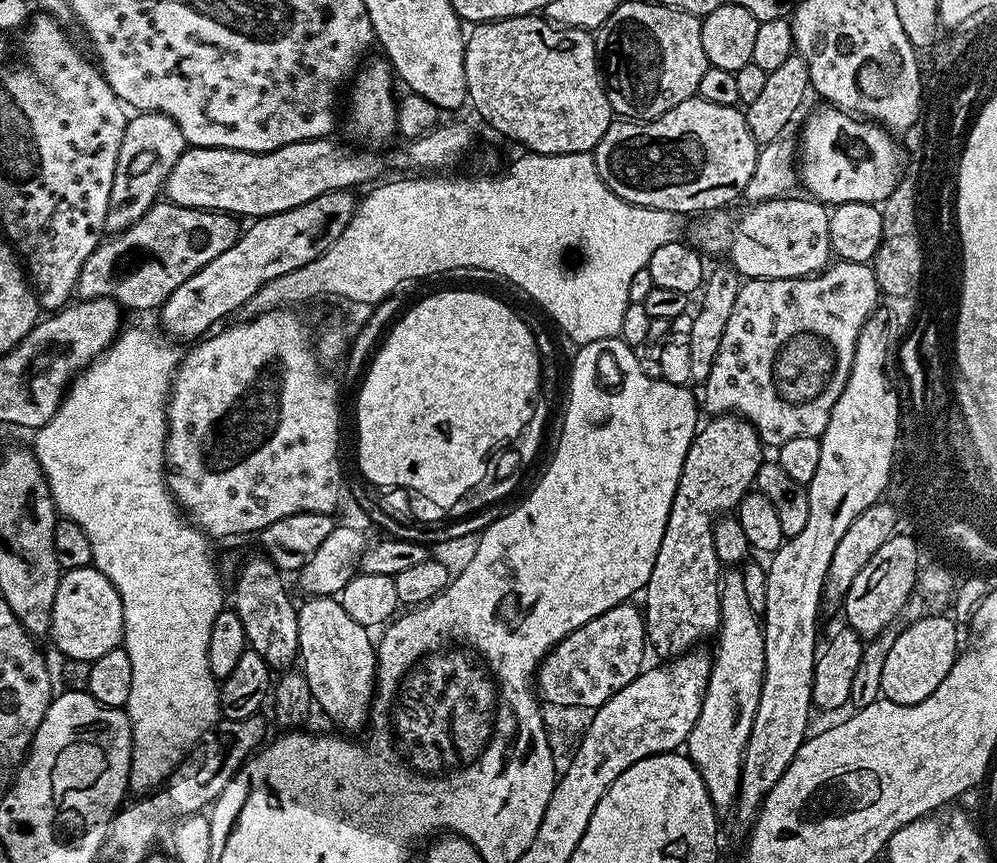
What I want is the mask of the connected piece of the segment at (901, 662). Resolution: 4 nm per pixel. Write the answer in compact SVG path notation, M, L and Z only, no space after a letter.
M933 614L911 621L901 627L898 642L894 642L890 654L886 654L880 687L883 699L895 704L917 704L930 698L930 694L938 690L942 678L950 674L957 655L956 624L948 614Z

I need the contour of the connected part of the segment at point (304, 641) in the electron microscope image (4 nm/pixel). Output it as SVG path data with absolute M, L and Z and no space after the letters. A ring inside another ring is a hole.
M313 596L305 599L305 604L299 605L298 622L298 660L302 671L309 683L310 694L315 707L325 712L340 728L345 728L345 733L356 734L360 727L363 729L369 723L372 711L372 701L376 691L376 650L374 640L371 640L369 629L364 628L346 610L342 610L339 599L331 596Z

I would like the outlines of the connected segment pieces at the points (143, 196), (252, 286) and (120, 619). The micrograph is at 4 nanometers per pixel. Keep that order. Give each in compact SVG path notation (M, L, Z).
M136 112L129 119L118 150L114 186L110 190L112 207L106 214L105 233L125 232L161 199L167 178L185 151L184 135L182 130L178 130L178 122L174 122L174 118L161 112Z
M347 188L330 190L330 194L318 194L318 198L314 198L310 202L302 202L302 206L294 206L294 210L253 219L249 223L252 225L248 229L243 229L242 235L228 250L224 250L213 261L207 262L200 270L191 274L186 282L182 282L182 286L178 286L178 290L174 290L174 294L170 294L170 298L158 312L160 324L165 328L163 331L176 342L181 342L180 340L195 341L197 338L211 333L221 322L227 321L229 319L227 316L231 312L239 313L243 309L244 303L250 298L254 298L254 294L258 294L258 290L262 290L262 286L266 286L268 280L278 278L282 274L290 274L294 270L314 262L322 254L326 254L326 250L330 250L330 246L334 246L334 242L338 242L338 238L342 238L342 230L346 230L346 226L350 226L350 218L356 213L358 200L357 197L352 196L355 195Z
M95 566L87 568L69 568L63 573L58 582L58 590L54 594L52 606L52 621L48 627L50 640L56 643L56 648L64 658L78 658L79 660L94 661L102 658L102 654L110 654L110 650L121 647L124 639L124 611L122 598L118 590Z

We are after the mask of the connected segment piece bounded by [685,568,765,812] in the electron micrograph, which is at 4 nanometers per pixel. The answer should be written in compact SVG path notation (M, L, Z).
M730 568L721 575L719 610L718 646L714 651L711 676L703 696L702 710L688 735L685 749L688 758L695 762L696 769L702 774L712 804L717 811L724 812L735 805L740 789L741 764L761 696L765 666L764 631L757 613L747 601L741 569Z

